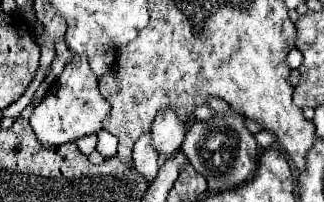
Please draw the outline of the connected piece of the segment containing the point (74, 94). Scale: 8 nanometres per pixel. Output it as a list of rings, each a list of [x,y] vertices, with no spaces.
[[[74,56],[70,64],[62,70],[62,74],[50,84],[48,94],[34,106],[30,116],[30,126],[42,146],[60,146],[66,142],[74,142],[82,136],[96,134],[102,128],[102,120],[110,112],[110,104],[102,98],[96,76],[88,66],[88,60],[82,56]]]

